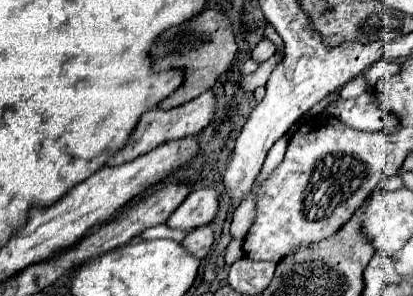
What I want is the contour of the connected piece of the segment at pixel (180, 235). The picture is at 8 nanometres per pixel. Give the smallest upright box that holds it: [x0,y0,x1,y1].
[138,225,184,241]

